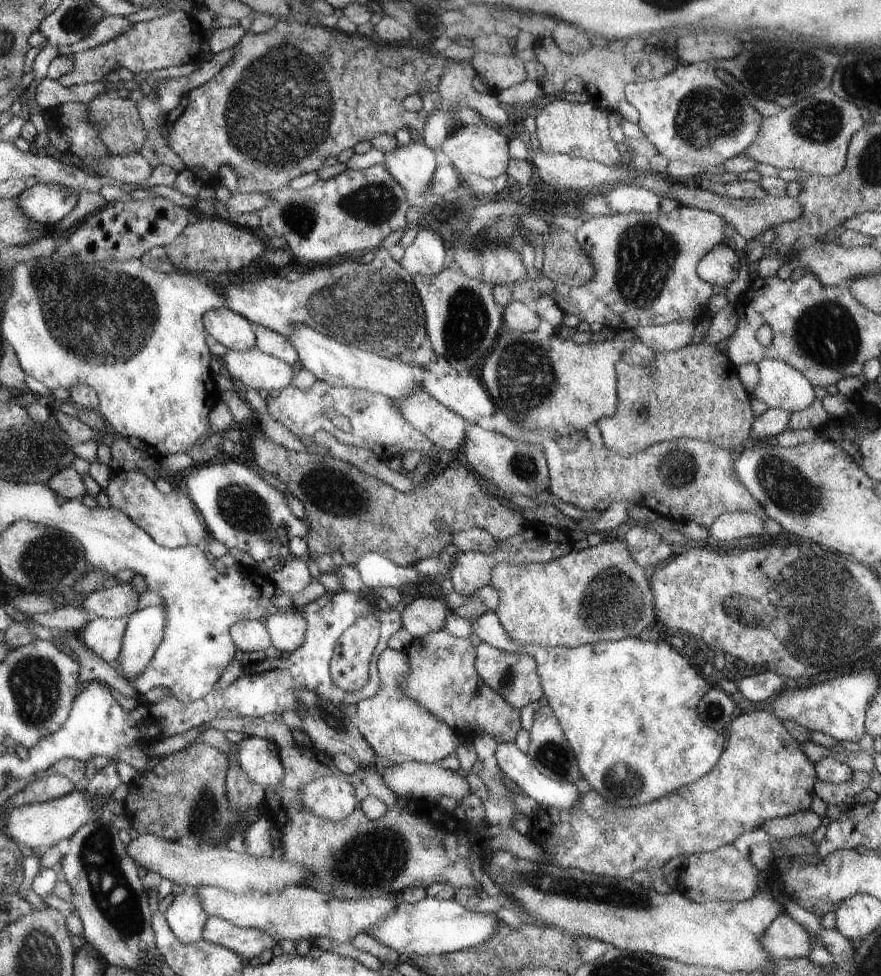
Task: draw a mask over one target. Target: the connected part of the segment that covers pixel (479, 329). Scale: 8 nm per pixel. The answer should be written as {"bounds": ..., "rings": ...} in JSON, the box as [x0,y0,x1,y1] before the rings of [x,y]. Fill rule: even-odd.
{"bounds":[413,264,503,376],"rings":[[[447,264],[435,276],[413,276],[413,284],[423,302],[423,314],[425,314],[423,320],[425,320],[427,340],[431,342],[431,348],[437,354],[437,358],[439,356],[445,358],[451,364],[453,374],[457,374],[457,376],[469,374],[471,368],[477,370],[481,360],[491,352],[491,346],[497,336],[497,328],[501,326],[501,316],[503,316],[503,308],[493,300],[493,286],[469,278],[467,274],[463,274],[461,270],[457,270],[451,264]]]}

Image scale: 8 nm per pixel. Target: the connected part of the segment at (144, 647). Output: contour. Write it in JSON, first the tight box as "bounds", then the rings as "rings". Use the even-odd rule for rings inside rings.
{"bounds":[113,606,163,680],"rings":[[[147,606],[129,616],[119,648],[119,658],[113,662],[115,670],[125,680],[135,680],[135,674],[139,674],[145,664],[149,664],[153,652],[163,640],[163,626],[163,606]]]}

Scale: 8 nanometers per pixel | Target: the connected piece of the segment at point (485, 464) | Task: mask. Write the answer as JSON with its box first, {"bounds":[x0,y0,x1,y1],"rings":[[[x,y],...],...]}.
{"bounds":[461,424,549,498],"rings":[[[477,424],[469,426],[461,446],[463,446],[463,458],[471,466],[473,474],[479,480],[491,482],[495,488],[503,490],[507,496],[521,494],[531,498],[533,494],[541,494],[543,490],[549,488],[549,470],[547,470],[547,460],[543,456],[541,446],[523,444],[515,438],[509,438],[509,436],[505,438],[497,432],[487,432]]]}

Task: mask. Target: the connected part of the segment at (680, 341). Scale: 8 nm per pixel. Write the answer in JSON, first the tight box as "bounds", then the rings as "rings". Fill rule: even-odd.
{"bounds":[633,320,693,354],"rings":[[[681,320],[665,326],[637,326],[633,332],[637,334],[637,340],[647,344],[655,354],[665,352],[677,352],[691,344],[693,338],[693,322]]]}

